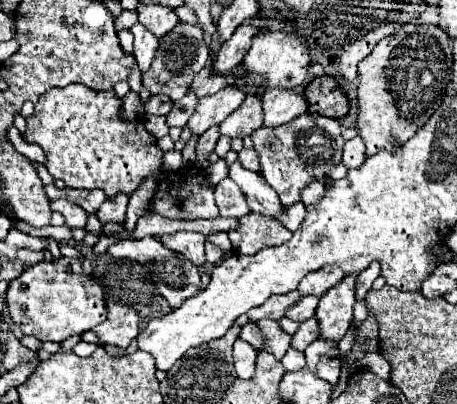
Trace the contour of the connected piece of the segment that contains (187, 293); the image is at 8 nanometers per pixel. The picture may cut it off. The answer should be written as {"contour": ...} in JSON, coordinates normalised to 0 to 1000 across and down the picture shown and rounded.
{"contour":[[[280,589],[280,594],[267,594],[249,609],[241,609],[236,629],[249,634],[249,639],[289,639],[289,644],[306,649],[311,658],[319,658],[328,668],[328,678],[337,683],[337,693],[341,693],[346,723],[372,748],[376,762],[389,762],[407,738],[420,738],[425,728],[433,728],[442,718],[433,663],[416,644],[398,639],[398,629],[368,619],[354,599],[346,599],[337,589],[311,589],[311,594],[284,594]]]}

